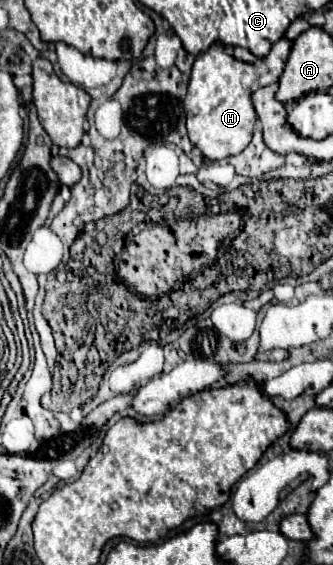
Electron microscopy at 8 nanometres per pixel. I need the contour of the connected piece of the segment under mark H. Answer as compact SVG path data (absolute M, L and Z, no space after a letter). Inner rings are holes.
M280 38L268 56L254 64L236 60L220 42L214 42L204 54L200 54L192 66L190 84L184 100L186 106L186 128L190 142L208 158L222 160L240 154L252 140L256 126L256 110L252 104L252 92L278 82L292 42Z

